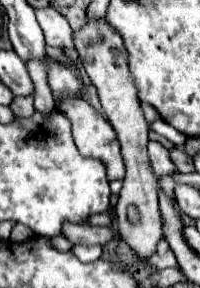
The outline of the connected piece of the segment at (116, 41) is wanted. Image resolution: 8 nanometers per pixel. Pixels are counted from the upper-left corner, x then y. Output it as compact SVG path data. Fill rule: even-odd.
M86 18L86 24L82 24L80 30L74 32L74 48L80 54L80 62L90 76L90 82L96 86L100 104L108 116L108 122L112 124L118 142L122 146L122 156L126 162L126 178L124 186L120 190L120 198L116 204L116 230L118 234L138 252L138 256L150 256L154 252L158 240L162 238L162 216L158 210L158 180L150 172L150 164L146 160L146 146L148 146L148 122L144 120L140 102L136 98L136 86L134 78L130 76L128 68L128 52L122 42L122 36L118 30L108 24L106 18ZM134 204L140 212L140 222L130 224L126 218L126 208Z

